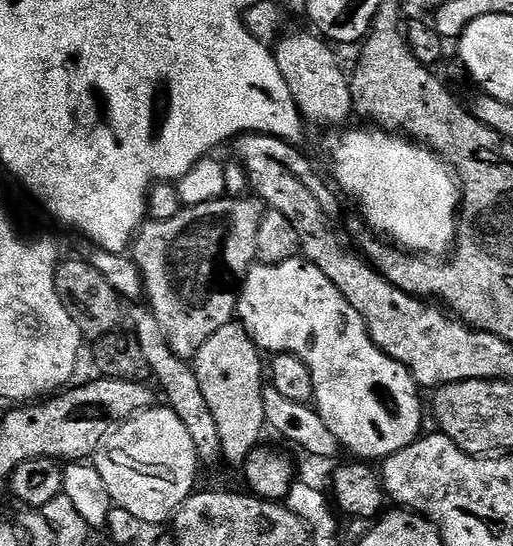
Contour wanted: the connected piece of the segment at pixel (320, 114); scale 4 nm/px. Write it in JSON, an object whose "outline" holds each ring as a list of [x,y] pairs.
{"outline":[[[316,32],[287,34],[276,43],[275,57],[279,72],[283,72],[283,80],[287,80],[287,88],[291,88],[291,96],[301,110],[301,117],[312,125],[314,122],[317,126],[344,127],[348,123],[345,121],[353,114],[353,97],[349,87],[350,75],[341,67],[333,51],[336,49]]]}

